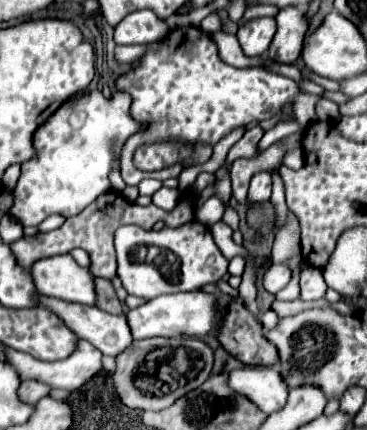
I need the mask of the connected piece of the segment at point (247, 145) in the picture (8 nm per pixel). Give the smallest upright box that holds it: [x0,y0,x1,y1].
[226,126,264,164]

